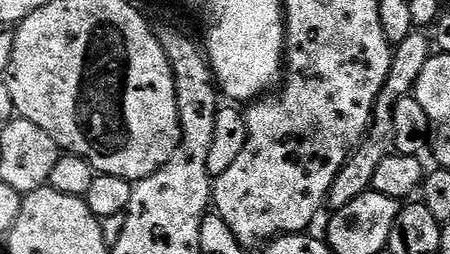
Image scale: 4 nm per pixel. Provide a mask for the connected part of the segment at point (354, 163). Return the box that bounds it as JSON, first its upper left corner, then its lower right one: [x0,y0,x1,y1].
[326,30,433,210]

